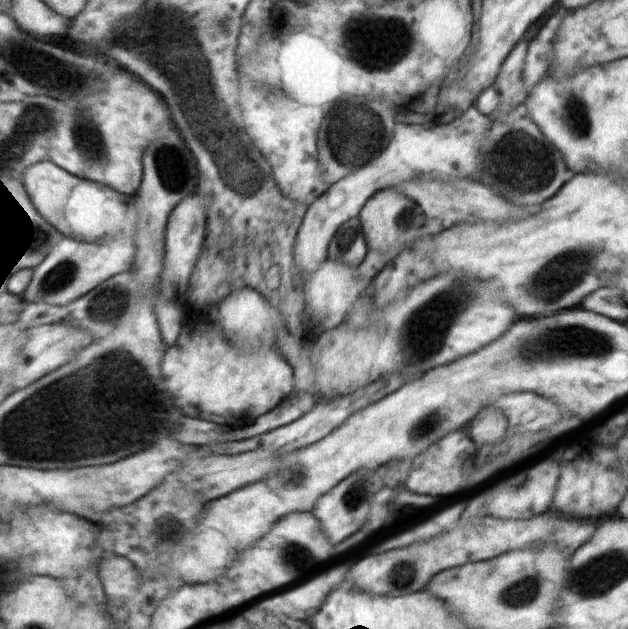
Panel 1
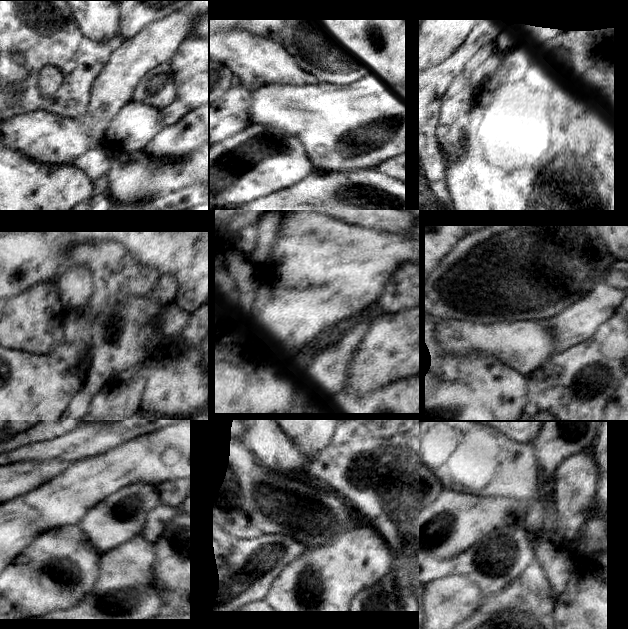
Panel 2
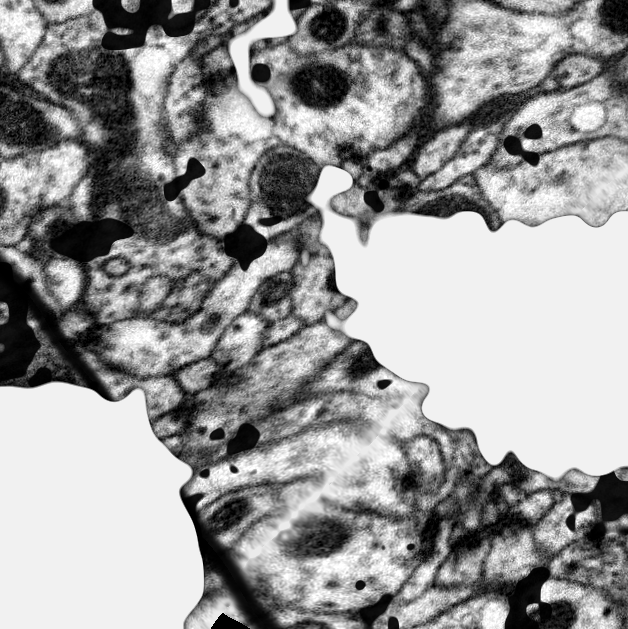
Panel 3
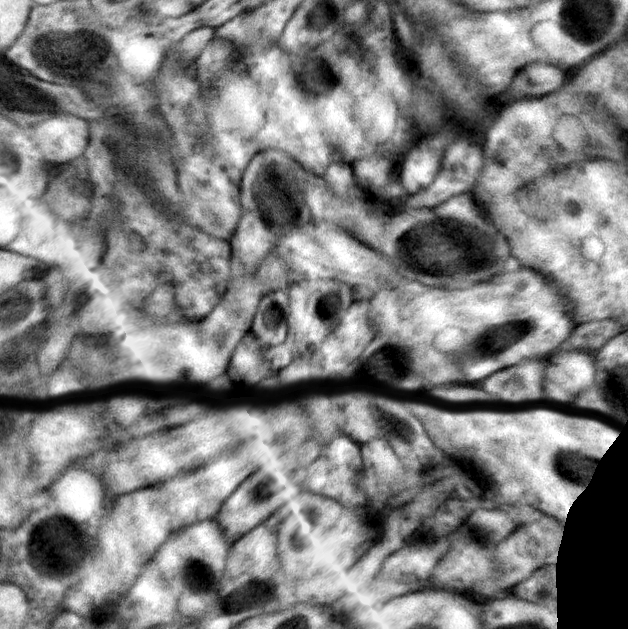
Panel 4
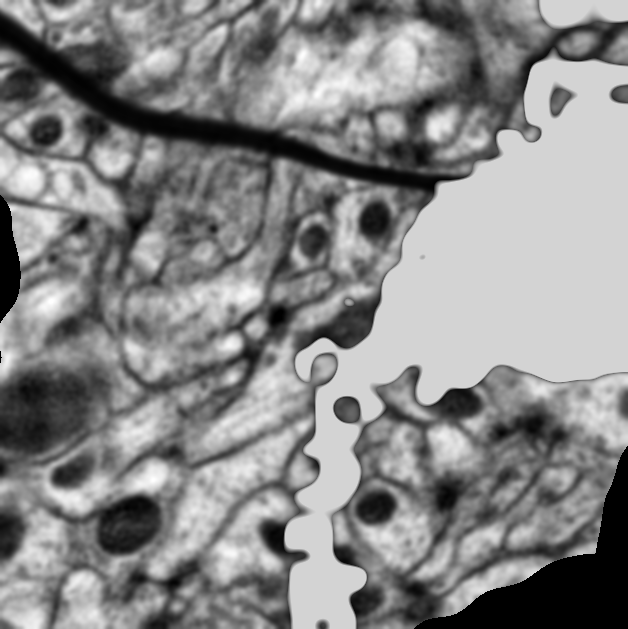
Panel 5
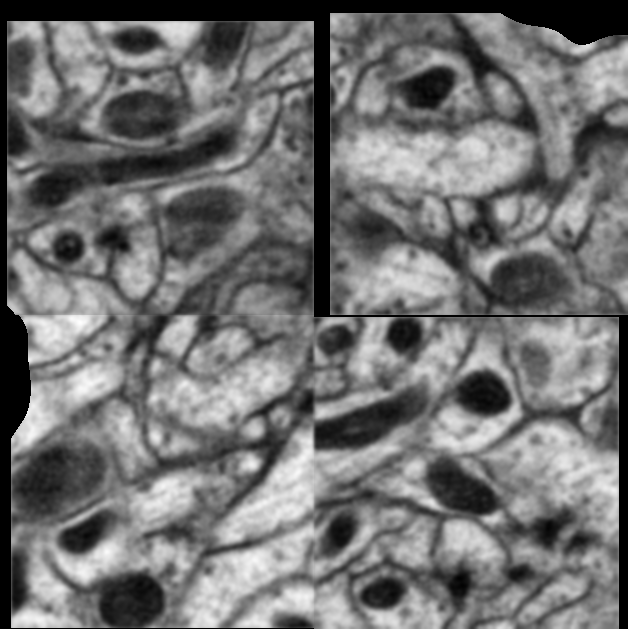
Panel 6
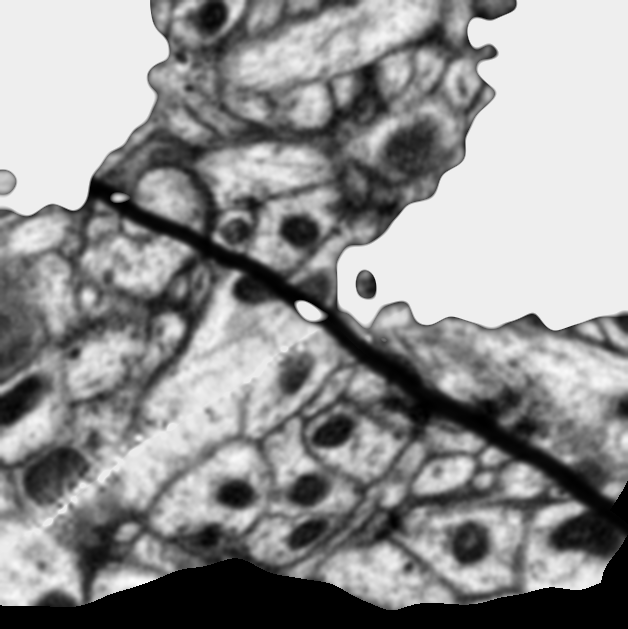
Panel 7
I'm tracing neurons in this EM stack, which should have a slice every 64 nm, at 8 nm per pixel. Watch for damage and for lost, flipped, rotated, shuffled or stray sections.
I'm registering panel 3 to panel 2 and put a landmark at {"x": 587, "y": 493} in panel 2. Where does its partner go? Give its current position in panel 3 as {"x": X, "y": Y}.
{"x": 76, "y": 284}

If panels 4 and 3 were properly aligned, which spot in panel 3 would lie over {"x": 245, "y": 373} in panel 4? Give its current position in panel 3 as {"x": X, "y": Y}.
{"x": 234, "y": 353}

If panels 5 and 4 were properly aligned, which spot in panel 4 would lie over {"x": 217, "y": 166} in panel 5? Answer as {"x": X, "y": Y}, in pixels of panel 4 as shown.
{"x": 174, "y": 228}

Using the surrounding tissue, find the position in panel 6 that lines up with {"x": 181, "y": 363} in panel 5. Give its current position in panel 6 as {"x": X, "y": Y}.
{"x": 200, "y": 444}

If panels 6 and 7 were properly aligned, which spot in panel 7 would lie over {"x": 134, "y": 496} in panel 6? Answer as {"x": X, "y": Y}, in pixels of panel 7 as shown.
{"x": 61, "y": 362}

